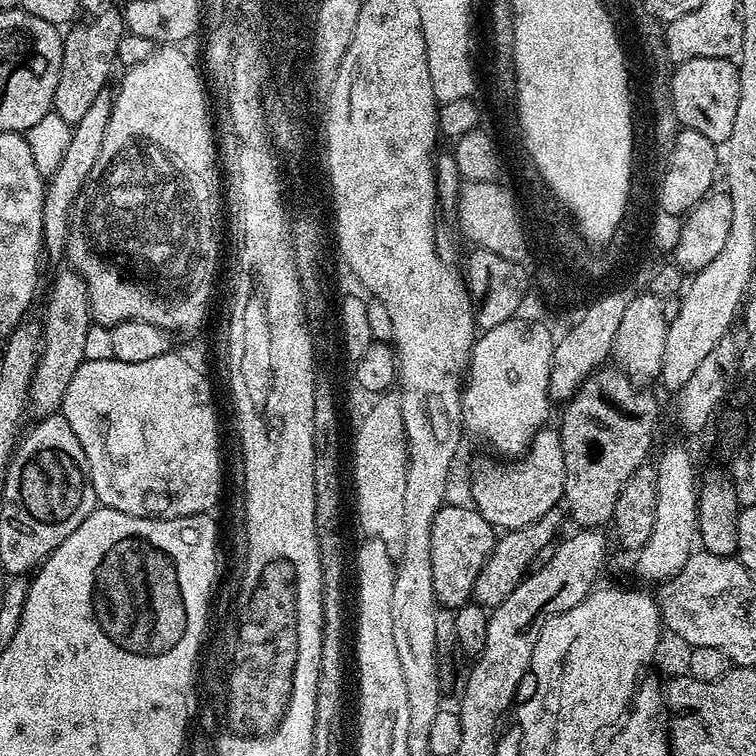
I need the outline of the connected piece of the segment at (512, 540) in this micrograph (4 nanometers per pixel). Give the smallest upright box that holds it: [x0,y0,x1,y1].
[472,507,566,610]

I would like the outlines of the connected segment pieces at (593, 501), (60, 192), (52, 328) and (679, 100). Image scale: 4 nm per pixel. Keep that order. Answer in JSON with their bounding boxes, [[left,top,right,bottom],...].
[[558,366,660,529],[42,90,113,257],[28,271,94,418],[671,58,740,146]]

